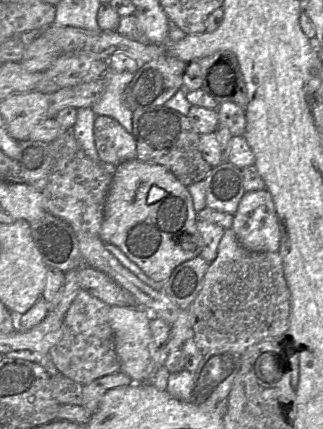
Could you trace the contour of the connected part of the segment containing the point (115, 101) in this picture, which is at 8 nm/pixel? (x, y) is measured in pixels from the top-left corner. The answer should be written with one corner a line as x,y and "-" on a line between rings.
107,69
101,77
106,77
107,87
100,99
92,106
96,115
105,115
117,120
128,133
133,135
133,111
125,105
124,90
135,73
116,72

